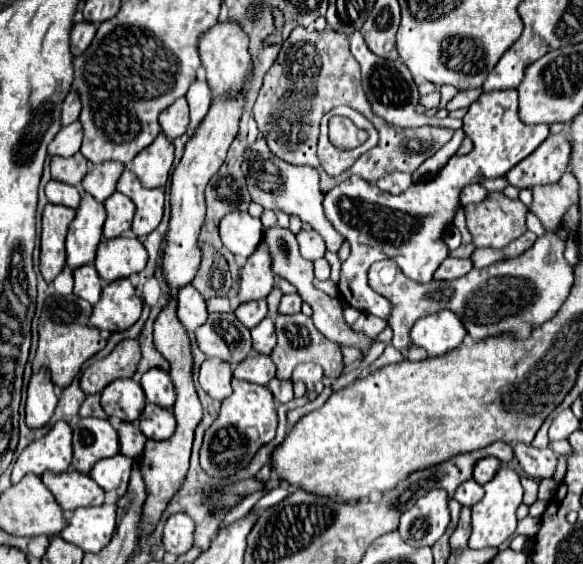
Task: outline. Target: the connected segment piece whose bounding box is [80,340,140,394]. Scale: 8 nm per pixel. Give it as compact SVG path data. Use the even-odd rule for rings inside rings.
M122 340L114 346L114 350L106 358L90 364L84 370L80 378L80 388L86 394L96 394L102 392L116 378L132 378L138 360L140 360L138 340Z

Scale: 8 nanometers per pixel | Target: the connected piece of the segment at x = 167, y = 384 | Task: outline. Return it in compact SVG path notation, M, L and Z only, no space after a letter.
M152 368L148 370L142 380L140 380L146 400L164 408L172 408L176 402L176 390L172 386L170 374L162 368Z

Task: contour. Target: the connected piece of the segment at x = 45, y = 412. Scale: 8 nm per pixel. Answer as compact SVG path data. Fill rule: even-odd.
M40 368L32 374L28 384L28 398L26 398L26 424L28 428L42 428L54 414L56 408L56 392L50 380L48 370Z

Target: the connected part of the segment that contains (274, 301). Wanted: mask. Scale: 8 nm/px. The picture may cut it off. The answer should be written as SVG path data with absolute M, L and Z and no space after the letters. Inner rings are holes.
M276 288L268 294L268 298L266 298L266 300L268 300L268 316L270 316L270 318L274 318L274 316L278 314L280 298L282 298L282 292L280 292L280 290L276 290Z

